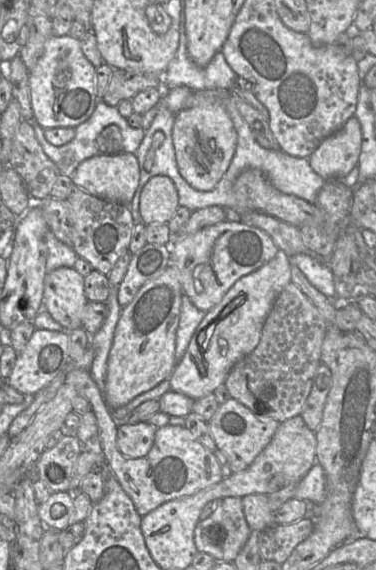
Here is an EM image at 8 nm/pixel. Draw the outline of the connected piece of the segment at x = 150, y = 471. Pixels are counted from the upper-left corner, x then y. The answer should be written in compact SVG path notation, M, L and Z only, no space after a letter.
M77 369L70 372L65 384L73 386L79 395L89 401L96 416L105 463L131 498L141 517L167 501L192 495L223 479L215 454L197 441L185 426L168 424L157 428L153 446L144 457L131 459L122 455L117 447L119 423L113 418L111 409L106 405L103 393L98 389L89 370Z

